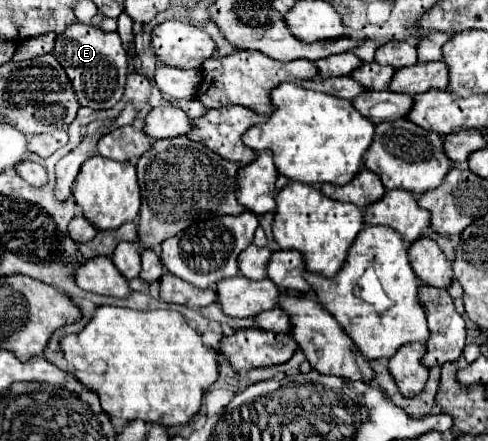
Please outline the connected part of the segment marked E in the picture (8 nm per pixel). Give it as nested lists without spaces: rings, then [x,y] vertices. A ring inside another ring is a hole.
[[[73,22],[55,38],[53,54],[71,78],[81,106],[105,110],[119,102],[127,78],[127,50],[117,32],[105,32],[91,24]]]

